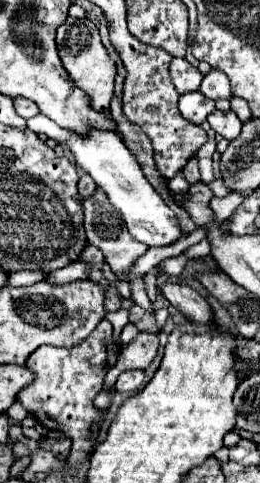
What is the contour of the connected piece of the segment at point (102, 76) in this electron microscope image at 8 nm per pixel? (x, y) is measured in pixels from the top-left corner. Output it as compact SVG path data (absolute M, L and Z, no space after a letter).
M68 17L66 23L58 29L56 35L58 43L58 55L62 59L62 65L70 73L72 81L90 95L94 109L98 111L108 111L112 95L114 95L114 81L116 81L116 61L108 55L106 47L100 41L98 27L90 19L74 19Z

